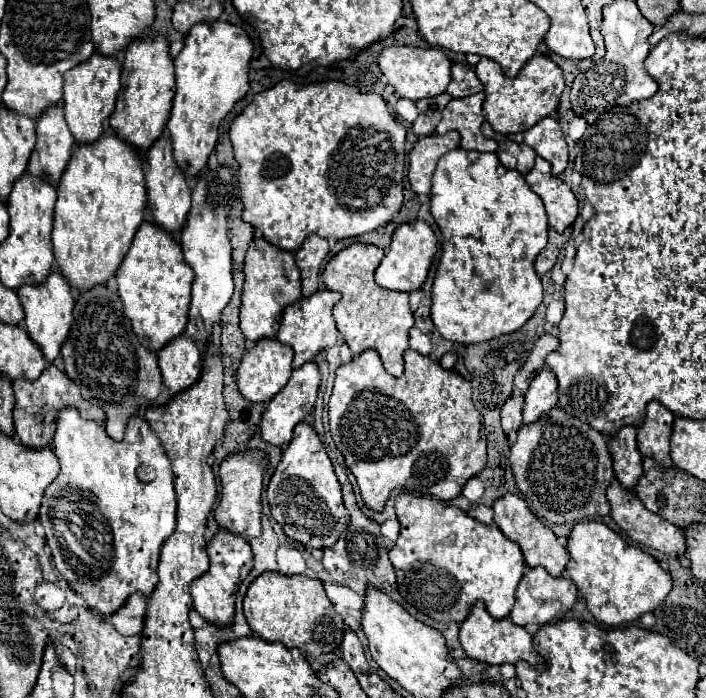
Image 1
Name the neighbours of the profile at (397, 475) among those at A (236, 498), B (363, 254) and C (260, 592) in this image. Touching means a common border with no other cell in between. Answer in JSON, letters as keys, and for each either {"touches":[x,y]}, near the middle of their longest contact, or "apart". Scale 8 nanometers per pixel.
{"A":"apart","B":{"touches":[382,362]},"C":"apart"}

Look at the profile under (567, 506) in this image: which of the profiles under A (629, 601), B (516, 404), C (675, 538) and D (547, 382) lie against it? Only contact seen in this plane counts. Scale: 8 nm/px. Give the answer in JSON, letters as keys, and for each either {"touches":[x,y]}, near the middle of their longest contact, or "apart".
{"A":{"touches":[586,520]},"B":{"touches":[517,431]},"C":{"touches":[607,497]},"D":{"touches":[541,415]}}

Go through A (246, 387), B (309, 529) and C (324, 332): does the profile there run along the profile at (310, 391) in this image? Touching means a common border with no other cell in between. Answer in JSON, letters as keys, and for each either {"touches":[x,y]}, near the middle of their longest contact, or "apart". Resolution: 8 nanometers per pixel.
{"A":{"touches":[282,388]},"B":{"touches":[292,435]},"C":{"touches":[302,364]}}

